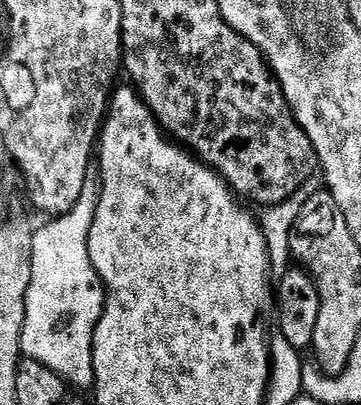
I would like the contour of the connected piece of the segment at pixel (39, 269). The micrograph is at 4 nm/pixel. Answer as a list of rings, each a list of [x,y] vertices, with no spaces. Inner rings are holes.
[[[89,187],[82,191],[78,203],[69,213],[53,216],[32,235],[33,278],[30,279],[29,293],[26,297],[26,319],[24,334],[21,337],[23,356],[38,361],[63,377],[65,382],[76,385],[95,386],[94,335],[104,314],[106,286],[100,280],[100,273],[94,267],[88,240],[92,230],[92,220],[96,214],[98,193]]]

